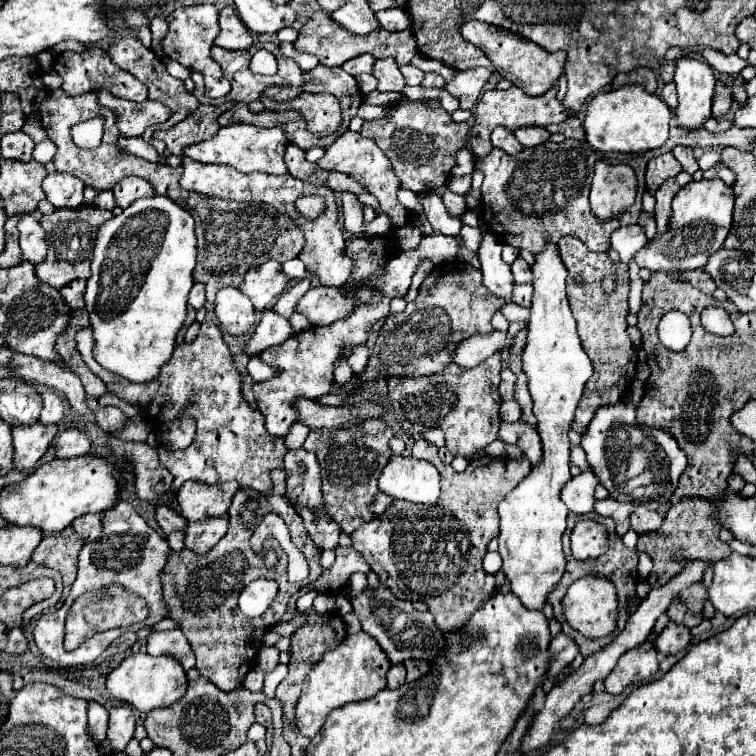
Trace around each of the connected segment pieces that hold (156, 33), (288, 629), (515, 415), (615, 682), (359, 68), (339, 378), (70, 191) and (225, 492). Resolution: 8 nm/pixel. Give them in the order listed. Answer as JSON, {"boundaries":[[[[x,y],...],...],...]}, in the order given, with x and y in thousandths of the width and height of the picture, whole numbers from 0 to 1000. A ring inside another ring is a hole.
{"boundaries":[[[[206,20],[206,22],[201,25],[198,38],[201,38],[201,65],[212,70],[212,67],[214,67],[214,65],[212,65],[212,54],[214,54],[214,49],[217,49],[217,44],[220,44],[220,25],[217,25],[217,20]]],[[[392,816],[392,819],[381,821],[381,824],[378,824],[378,821],[370,821],[370,824],[362,827],[362,835],[370,835],[373,843],[381,843],[381,840],[386,840],[399,824],[402,824],[402,816]]],[[[664,530],[661,554],[664,557],[685,557],[688,554],[688,538],[683,536],[683,530]]],[[[852,851],[841,858],[831,858],[831,864],[820,869],[815,885],[810,885],[810,890],[799,898],[802,917],[817,919],[828,909],[860,898],[868,888],[870,888],[868,858],[860,851]]],[[[481,73],[481,75],[471,75],[466,81],[458,81],[452,86],[452,91],[463,99],[474,99],[474,97],[492,97],[492,89],[495,89],[495,75],[492,73]]],[[[444,478],[444,485],[442,485],[442,504],[444,507],[455,509],[466,501],[466,496],[468,496],[468,491],[463,488],[463,483],[458,478]]],[[[63,229],[56,250],[61,255],[61,263],[74,276],[101,276],[111,269],[111,242],[103,234],[95,234],[95,229]]],[[[246,636],[235,652],[235,668],[241,673],[241,681],[249,689],[267,689],[272,684],[299,681],[304,663],[310,652],[317,647],[315,636],[294,639],[294,642],[270,642],[259,636]]]]}

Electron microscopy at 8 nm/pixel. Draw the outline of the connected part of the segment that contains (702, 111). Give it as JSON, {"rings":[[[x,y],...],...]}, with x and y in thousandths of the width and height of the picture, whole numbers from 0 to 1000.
{"rings":[[[902,75],[894,83],[892,110],[897,118],[897,142],[892,144],[894,165],[907,173],[923,173],[939,157],[944,126],[944,91],[929,78]]]}

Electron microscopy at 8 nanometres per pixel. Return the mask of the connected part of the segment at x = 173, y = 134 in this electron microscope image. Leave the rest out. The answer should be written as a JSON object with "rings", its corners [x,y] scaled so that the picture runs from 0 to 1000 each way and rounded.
{"rings":[[[296,136],[296,139],[265,139],[257,149],[251,149],[243,160],[238,160],[238,165],[225,168],[220,173],[204,173],[204,184],[212,184],[220,189],[222,200],[228,205],[238,205],[241,208],[241,197],[246,192],[278,184],[286,179],[286,173],[291,171],[286,157],[304,144],[310,136]]]}

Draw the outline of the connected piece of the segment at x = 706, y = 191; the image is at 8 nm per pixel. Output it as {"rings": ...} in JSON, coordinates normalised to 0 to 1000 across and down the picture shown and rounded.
{"rings":[[[952,234],[944,237],[926,237],[913,239],[907,247],[894,255],[889,266],[889,290],[886,300],[878,311],[868,311],[862,319],[854,321],[839,340],[844,353],[854,353],[860,358],[910,358],[931,353],[934,343],[947,335],[966,300],[971,284],[971,255]]]}

